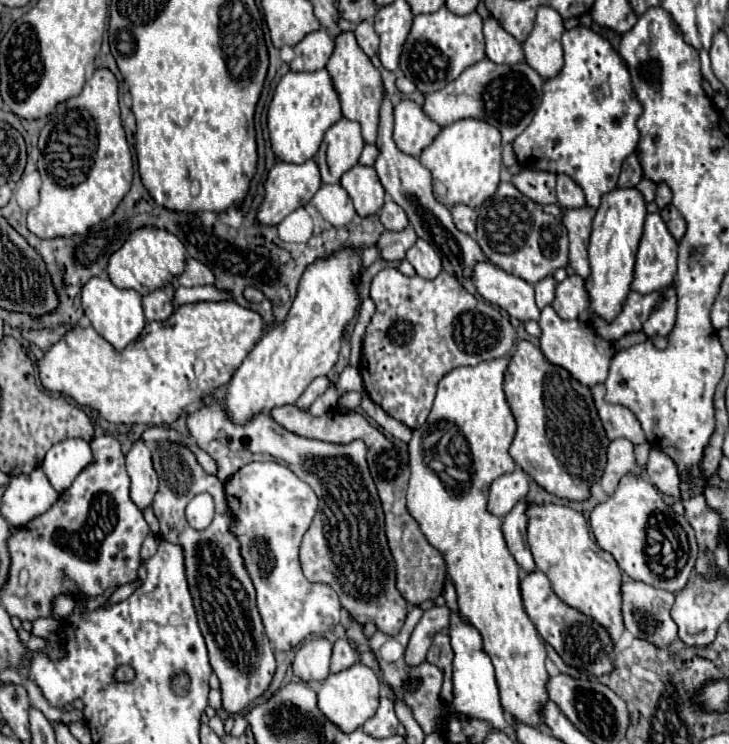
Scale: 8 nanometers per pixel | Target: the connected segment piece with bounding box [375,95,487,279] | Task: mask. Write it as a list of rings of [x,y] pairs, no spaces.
[[[383,95],[381,101],[381,109],[379,109],[379,137],[377,137],[377,147],[379,147],[379,159],[375,161],[375,171],[387,191],[387,195],[399,205],[403,207],[403,211],[407,213],[407,219],[411,223],[411,227],[415,229],[417,237],[425,239],[427,243],[431,243],[431,247],[435,247],[435,251],[439,251],[439,257],[443,261],[443,269],[447,273],[453,273],[457,279],[471,279],[473,273],[473,265],[475,261],[483,261],[487,259],[483,255],[483,251],[479,249],[477,241],[465,233],[461,233],[447,207],[443,207],[431,189],[431,173],[419,163],[417,157],[405,155],[403,151],[399,151],[399,147],[393,141],[393,103],[387,95]]]

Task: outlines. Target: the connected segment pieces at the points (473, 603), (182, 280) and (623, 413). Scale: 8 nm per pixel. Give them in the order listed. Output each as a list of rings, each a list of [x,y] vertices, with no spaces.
[[[509,355],[501,357],[501,359],[493,359],[493,361],[483,361],[475,367],[457,367],[453,369],[449,375],[445,375],[441,381],[439,381],[439,387],[437,387],[437,395],[435,395],[435,401],[433,401],[433,409],[431,409],[431,415],[427,417],[427,423],[419,429],[413,431],[413,439],[409,441],[409,467],[411,467],[411,479],[409,479],[409,489],[407,489],[407,509],[409,513],[413,515],[413,519],[419,523],[421,531],[425,533],[425,537],[429,539],[429,543],[439,549],[443,555],[445,555],[445,561],[447,561],[447,571],[451,575],[451,581],[457,589],[457,609],[459,609],[459,617],[465,621],[465,623],[471,623],[479,633],[481,633],[481,639],[483,639],[483,651],[487,651],[493,667],[495,667],[495,675],[497,675],[497,685],[499,685],[499,693],[501,693],[501,707],[505,711],[507,717],[513,717],[517,723],[527,723],[529,727],[543,727],[543,707],[547,705],[549,701],[549,695],[547,695],[547,679],[549,679],[549,673],[545,669],[545,659],[547,659],[547,651],[545,651],[545,645],[543,641],[539,639],[539,633],[535,629],[535,625],[531,623],[525,607],[523,607],[523,597],[521,597],[521,579],[519,579],[519,565],[515,563],[513,555],[509,553],[507,545],[505,545],[505,539],[503,539],[503,533],[501,533],[501,519],[499,517],[493,517],[489,511],[487,511],[487,497],[489,497],[489,487],[493,483],[493,479],[505,475],[505,473],[511,473],[515,471],[515,461],[511,459],[509,455],[509,445],[515,437],[515,419],[511,415],[511,409],[507,405],[507,399],[505,399],[505,393],[503,393],[503,377],[505,377],[505,371],[507,371],[507,365],[509,365]]]
[[[187,259],[187,267],[185,273],[181,277],[177,277],[179,285],[183,287],[197,287],[197,285],[213,285],[215,283],[215,275],[211,275],[211,269],[195,259]]]
[[[595,385],[591,389],[593,399],[595,399],[595,407],[599,411],[601,423],[607,431],[609,439],[619,439],[625,437],[629,441],[633,441],[635,445],[643,445],[645,443],[645,433],[637,421],[637,417],[623,405],[611,405],[607,403],[605,397],[605,385]]]

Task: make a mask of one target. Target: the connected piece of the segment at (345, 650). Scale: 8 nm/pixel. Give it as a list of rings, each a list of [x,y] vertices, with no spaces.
[[[339,639],[335,645],[333,645],[333,655],[331,655],[331,671],[343,671],[347,667],[351,667],[353,663],[357,663],[357,657],[355,657],[355,649],[353,645],[349,643],[349,639]]]

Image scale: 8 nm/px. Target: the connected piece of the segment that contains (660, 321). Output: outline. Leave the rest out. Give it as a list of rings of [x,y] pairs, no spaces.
[[[669,287],[669,289],[665,289],[663,295],[665,295],[665,301],[651,313],[649,321],[643,325],[643,331],[649,337],[655,337],[655,335],[667,337],[675,327],[675,309],[677,309],[675,291]]]

